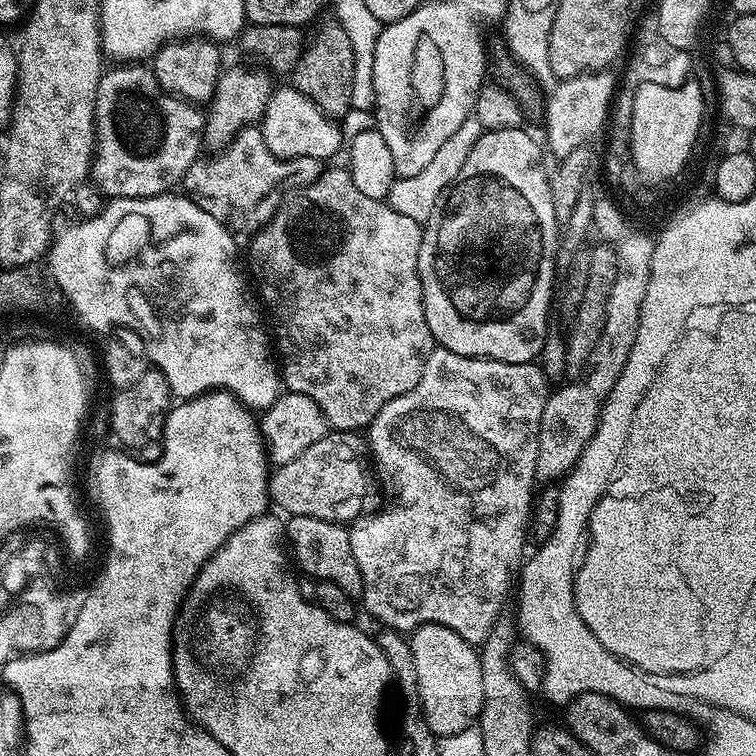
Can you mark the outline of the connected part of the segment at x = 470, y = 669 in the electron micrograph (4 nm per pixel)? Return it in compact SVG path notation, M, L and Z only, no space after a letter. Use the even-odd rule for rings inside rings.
M437 624L417 628L409 644L414 655L418 705L426 726L438 738L467 731L479 719L484 701L479 651L452 628Z

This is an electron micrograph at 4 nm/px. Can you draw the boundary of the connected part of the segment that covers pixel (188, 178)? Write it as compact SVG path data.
M259 127L243 128L225 148L215 153L213 160L197 158L182 181L183 191L206 210L229 232L255 234L270 222L286 197L297 188L313 184L322 171L321 161L314 158L278 160L266 146Z

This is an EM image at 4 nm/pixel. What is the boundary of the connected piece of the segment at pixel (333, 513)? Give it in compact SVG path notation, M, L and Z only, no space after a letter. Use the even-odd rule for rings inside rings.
M329 431L314 446L302 450L298 458L279 465L268 478L271 503L275 507L277 504L279 511L288 516L309 516L342 525L377 511L381 507L377 477L371 467L364 465L365 453L358 437L356 432Z

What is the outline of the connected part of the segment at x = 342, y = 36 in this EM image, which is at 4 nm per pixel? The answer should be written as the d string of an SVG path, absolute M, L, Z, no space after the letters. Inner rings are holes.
M335 22L324 24L316 33L310 36L304 48L304 53L290 73L291 87L297 88L318 110L333 118L341 118L347 112L351 113L351 91L354 88L354 51L346 38L346 30Z

